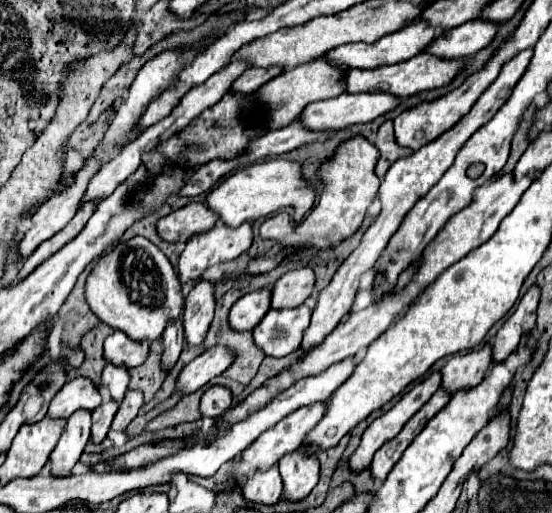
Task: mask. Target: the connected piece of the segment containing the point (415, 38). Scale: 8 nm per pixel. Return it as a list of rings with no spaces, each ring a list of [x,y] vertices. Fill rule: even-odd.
[[[413,22],[397,32],[385,34],[383,38],[375,40],[373,44],[367,42],[355,42],[355,44],[347,44],[347,46],[339,46],[335,50],[331,50],[331,54],[325,54],[323,60],[327,60],[331,66],[345,66],[345,68],[379,68],[379,66],[387,66],[387,64],[397,64],[403,60],[409,60],[413,56],[417,56],[427,42],[431,42],[435,38],[435,30],[431,26],[427,26],[427,22]]]

